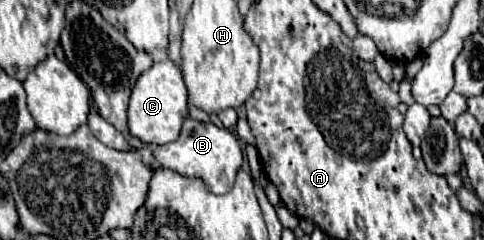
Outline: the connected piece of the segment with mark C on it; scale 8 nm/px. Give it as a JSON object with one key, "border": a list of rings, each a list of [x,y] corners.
{"border":[[[171,60],[155,62],[137,78],[127,108],[127,126],[131,136],[139,138],[143,144],[169,144],[177,140],[181,124],[187,116],[187,88],[181,70]]]}

